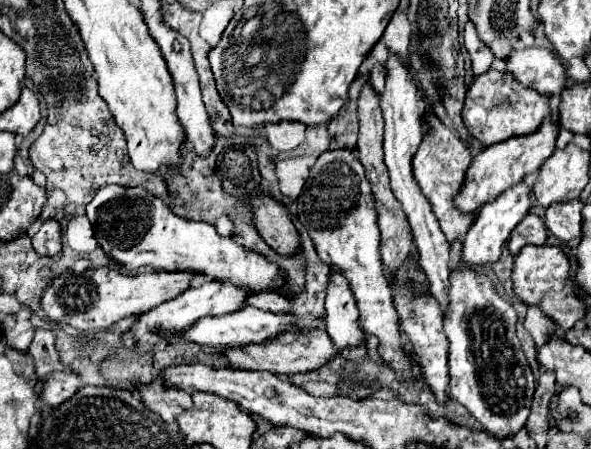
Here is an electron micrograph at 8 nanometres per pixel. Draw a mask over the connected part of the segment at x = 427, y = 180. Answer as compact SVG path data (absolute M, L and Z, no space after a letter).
M427 113L423 121L425 121L425 133L417 153L411 159L413 175L417 185L421 187L421 193L429 199L431 209L443 233L447 235L449 243L453 243L459 235L467 233L467 227L471 227L471 219L473 219L473 215L459 215L459 211L455 211L455 205L451 205L451 197L455 195L455 191L459 191L463 183L463 175L471 163L471 155L465 143L459 139L457 131L445 127L433 113Z

